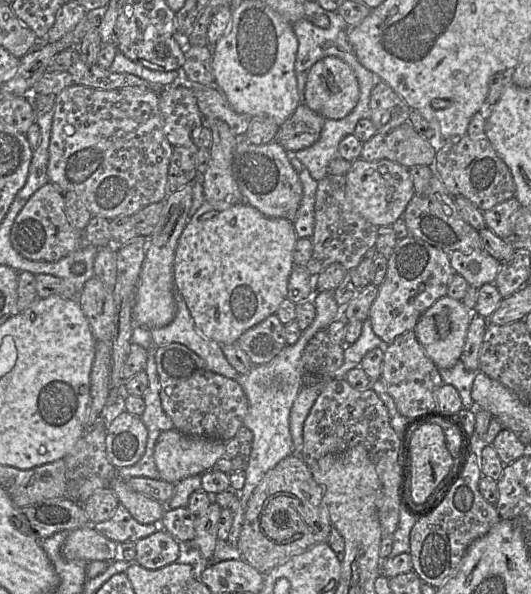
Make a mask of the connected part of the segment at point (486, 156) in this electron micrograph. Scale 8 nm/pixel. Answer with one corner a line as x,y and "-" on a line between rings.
467,134
445,141
435,155
435,172
453,197
462,196
471,201
482,212
515,197
515,182
507,165
498,157
487,137
470,138

